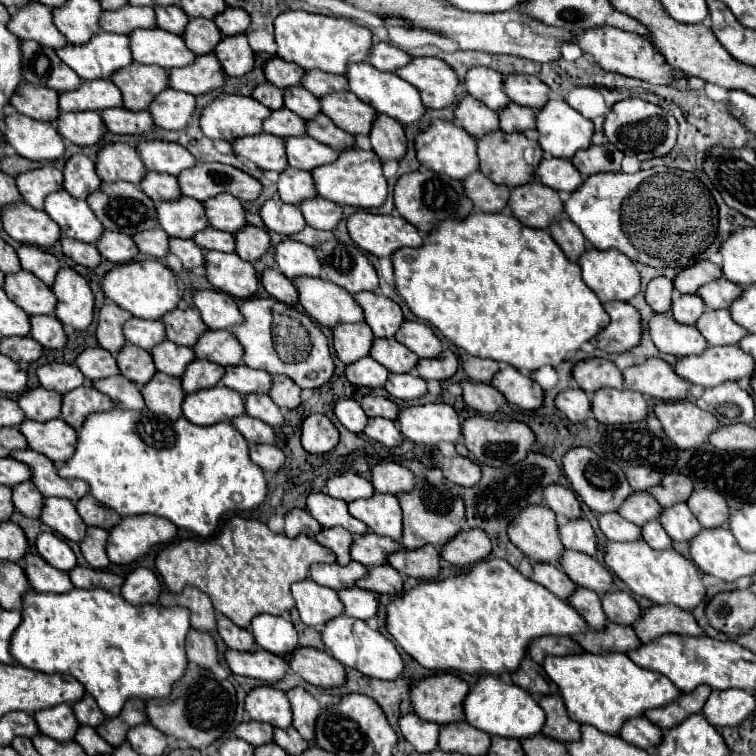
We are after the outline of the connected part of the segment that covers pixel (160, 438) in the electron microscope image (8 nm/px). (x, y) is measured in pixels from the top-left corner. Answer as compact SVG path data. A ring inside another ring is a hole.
M147 408L89 414L77 432L73 456L59 464L57 474L85 480L95 500L121 516L163 516L203 538L217 530L223 514L257 508L267 496L265 474L251 462L249 446L233 424L197 426L183 416L171 420Z

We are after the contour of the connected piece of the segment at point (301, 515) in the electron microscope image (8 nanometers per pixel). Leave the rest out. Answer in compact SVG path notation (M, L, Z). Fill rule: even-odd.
M293 508L285 514L285 536L297 536L297 534L307 534L307 536L315 536L317 530L321 530L319 522L301 508Z

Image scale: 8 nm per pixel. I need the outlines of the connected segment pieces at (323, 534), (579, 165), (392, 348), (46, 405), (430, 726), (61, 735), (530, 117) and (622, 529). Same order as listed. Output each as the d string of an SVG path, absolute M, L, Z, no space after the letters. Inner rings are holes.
M333 526L333 528L323 528L315 540L321 544L321 546L327 546L329 550L335 552L337 556L337 564L349 564L351 558L349 558L349 542L353 542L353 536L341 528L341 526Z
M609 142L601 146L589 146L587 150L577 150L577 154L573 154L571 158L573 166L581 172L583 178L597 172L619 172L621 160L623 160L621 150L617 150Z
M375 338L369 356L383 364L389 372L409 372L417 364L417 354L401 346L395 338Z
M41 386L25 390L17 402L29 420L47 422L61 416L61 396Z
M409 712L399 718L399 728L403 738L413 744L417 752L431 752L437 748L437 734L439 726L435 722L421 720L417 714Z
M69 704L53 706L49 710L39 710L37 714L33 714L33 718L35 718L41 734L51 736L55 740L63 740L63 742L73 740L77 726L79 726Z
M509 102L499 110L499 128L503 132L523 132L535 128L535 112L517 102Z
M607 512L601 514L599 518L599 528L609 540L641 540L641 528L617 512Z

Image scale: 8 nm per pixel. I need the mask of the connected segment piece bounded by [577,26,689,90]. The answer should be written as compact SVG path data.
M609 26L609 28L587 30L585 34L577 36L577 44L583 52L591 54L595 58L595 62L607 72L617 72L617 74L637 78L637 80L643 80L643 82L649 82L649 84L673 86L677 90L687 88L689 78L683 72L673 72L673 68L665 62L661 52L647 38L641 38L639 34L623 32L623 30L617 30L617 28Z

